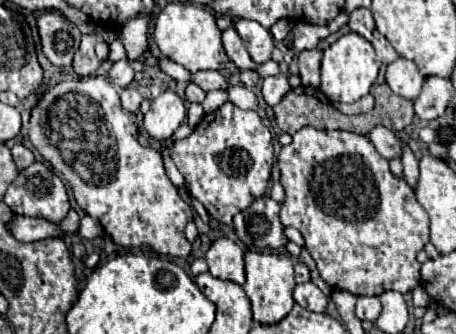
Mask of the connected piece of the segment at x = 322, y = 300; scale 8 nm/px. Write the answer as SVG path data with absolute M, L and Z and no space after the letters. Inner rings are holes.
M311 281L297 285L293 291L293 297L301 307L305 307L309 311L317 311L317 313L323 313L327 307L327 301L329 301L327 295Z

